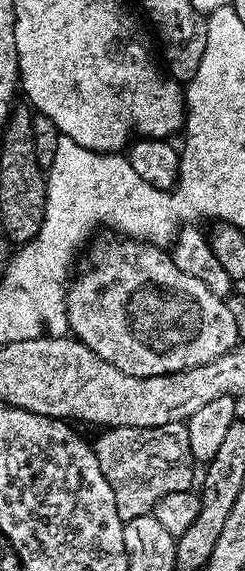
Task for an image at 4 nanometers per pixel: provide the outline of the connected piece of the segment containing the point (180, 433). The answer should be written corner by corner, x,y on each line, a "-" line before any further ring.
186,422
170,423
160,427
113,427
98,432
99,440
94,440
95,456
101,465
101,473
105,473
105,481
109,481
109,489
113,489
113,497
117,501
117,513
124,517
137,518
144,515
144,509
150,508
153,501
158,501
169,493
190,491
196,482
197,471
193,466
189,449
189,433

